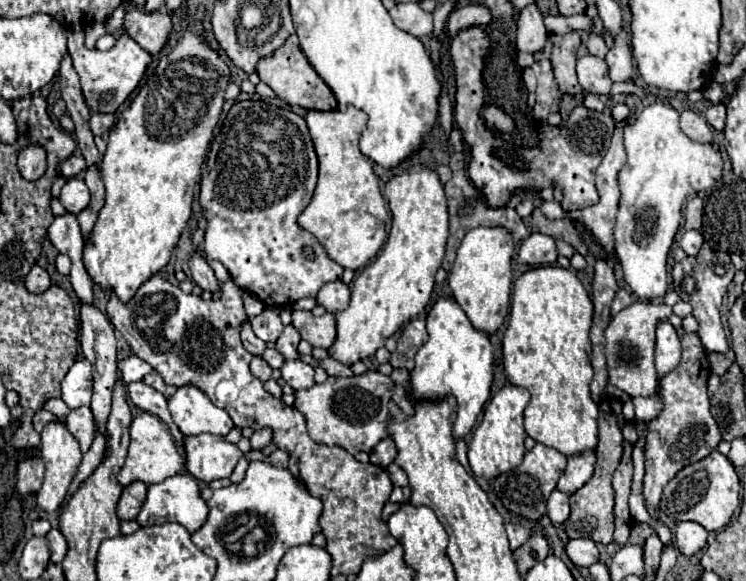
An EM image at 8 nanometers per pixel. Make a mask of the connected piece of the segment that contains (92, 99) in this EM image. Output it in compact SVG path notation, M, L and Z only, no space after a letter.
M81 24L79 25L68 28L67 48L69 48L69 54L73 58L73 66L81 78L83 98L85 98L91 112L113 114L141 82L141 78L151 62L151 54L145 52L135 40L131 40L125 34L121 34L117 38L117 44L107 52L99 52L97 48L89 50L89 48L85 48L84 31L81 30Z

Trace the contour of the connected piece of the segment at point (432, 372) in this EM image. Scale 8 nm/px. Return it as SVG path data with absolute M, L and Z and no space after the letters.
M439 298L427 312L425 322L429 338L415 354L415 368L411 370L411 392L413 398L419 400L441 400L453 394L459 404L453 436L463 438L473 428L475 418L489 398L493 380L493 346L489 334L475 328L453 298Z

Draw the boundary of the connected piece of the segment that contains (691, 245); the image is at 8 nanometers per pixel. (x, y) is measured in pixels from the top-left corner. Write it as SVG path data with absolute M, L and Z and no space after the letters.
M687 230L681 238L681 248L689 254L689 256L695 256L699 252L703 244L703 236L697 232L697 230Z

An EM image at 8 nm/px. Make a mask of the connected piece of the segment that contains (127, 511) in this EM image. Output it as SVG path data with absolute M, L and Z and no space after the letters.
M133 482L125 486L121 500L117 504L119 520L135 520L145 502L145 494L147 494L147 486L143 482Z

